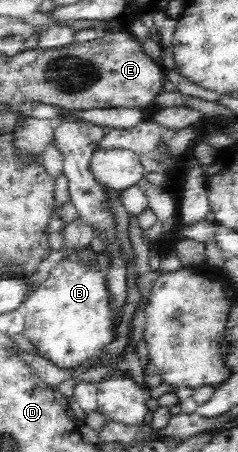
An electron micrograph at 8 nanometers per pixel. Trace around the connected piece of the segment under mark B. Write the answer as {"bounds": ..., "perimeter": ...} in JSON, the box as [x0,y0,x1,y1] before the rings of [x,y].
{"bounds":[22,260,116,368],"perimeter":[[[60,260],[49,272],[48,278],[25,298],[22,308],[25,311],[25,327],[22,332],[24,338],[30,344],[34,344],[37,354],[46,360],[50,360],[60,368],[72,368],[72,366],[86,364],[106,344],[110,344],[114,340],[114,336],[116,336],[116,334],[110,332],[112,306],[110,306],[108,279],[104,282],[104,272],[102,270],[88,270],[80,262]]]}

